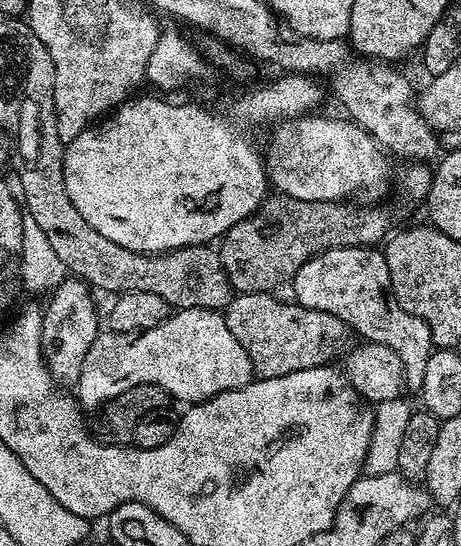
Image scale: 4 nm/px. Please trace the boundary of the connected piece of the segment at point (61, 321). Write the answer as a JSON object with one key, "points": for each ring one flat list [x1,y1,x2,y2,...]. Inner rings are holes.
{"points":[[66,278,48,297,49,305,44,305,41,321,41,352,45,356,45,366,53,379,61,386,76,385,87,359,87,350,99,334,97,328,97,304,93,301,94,289,84,280]]}

